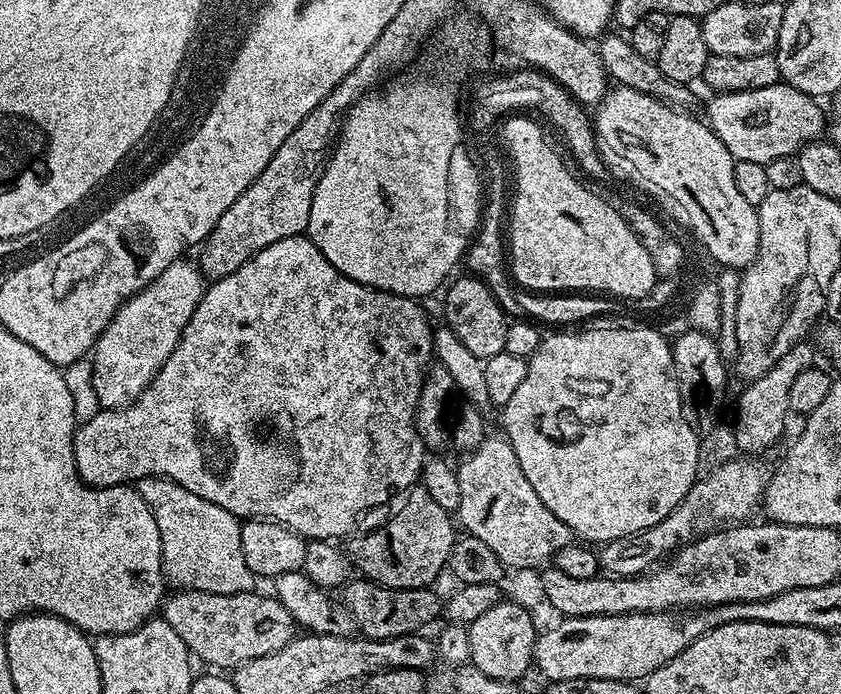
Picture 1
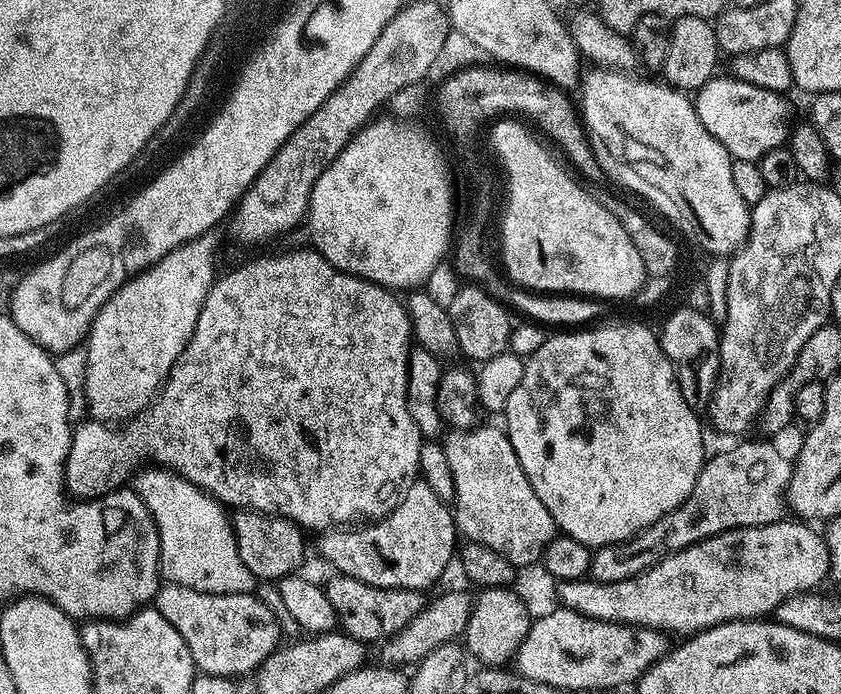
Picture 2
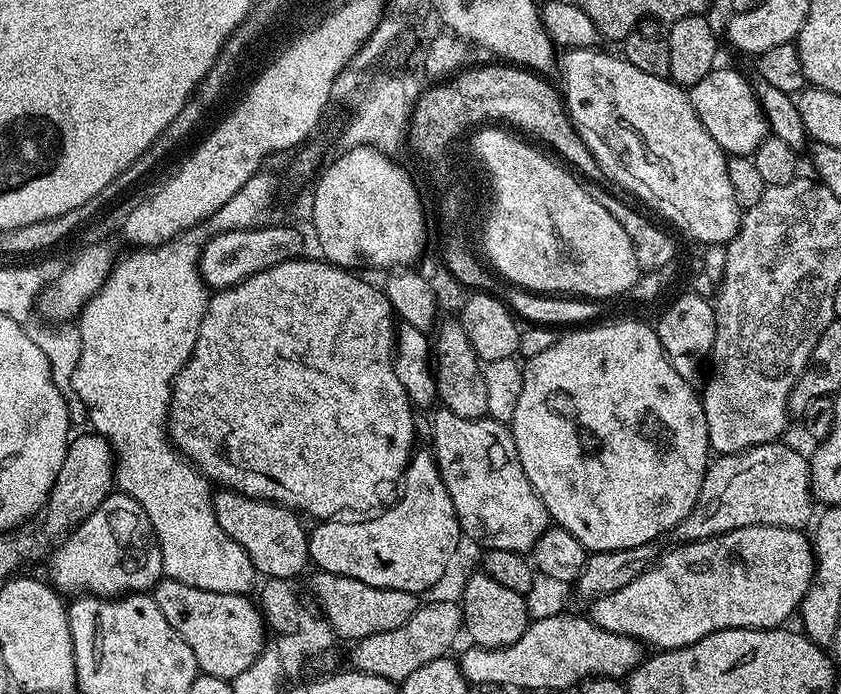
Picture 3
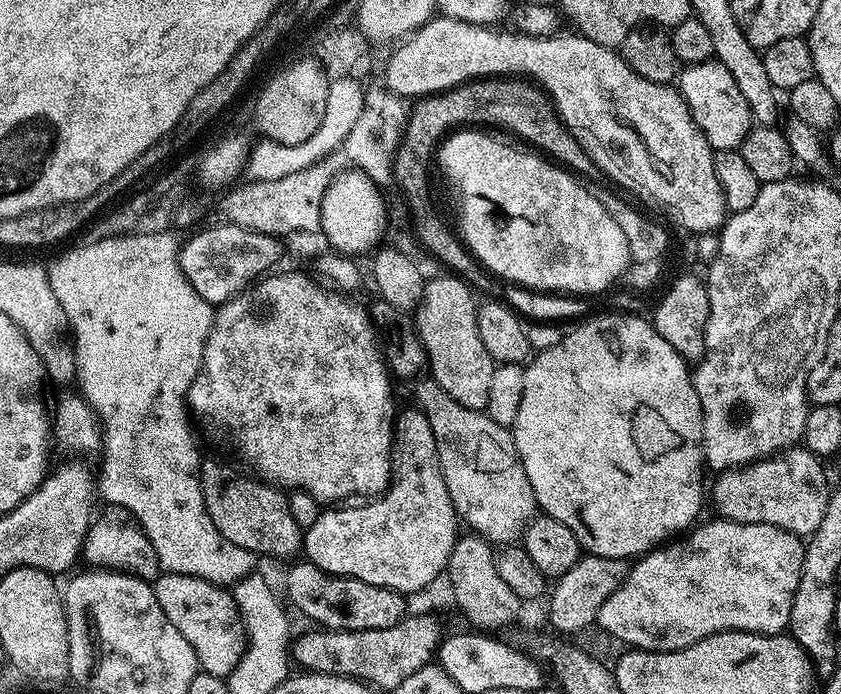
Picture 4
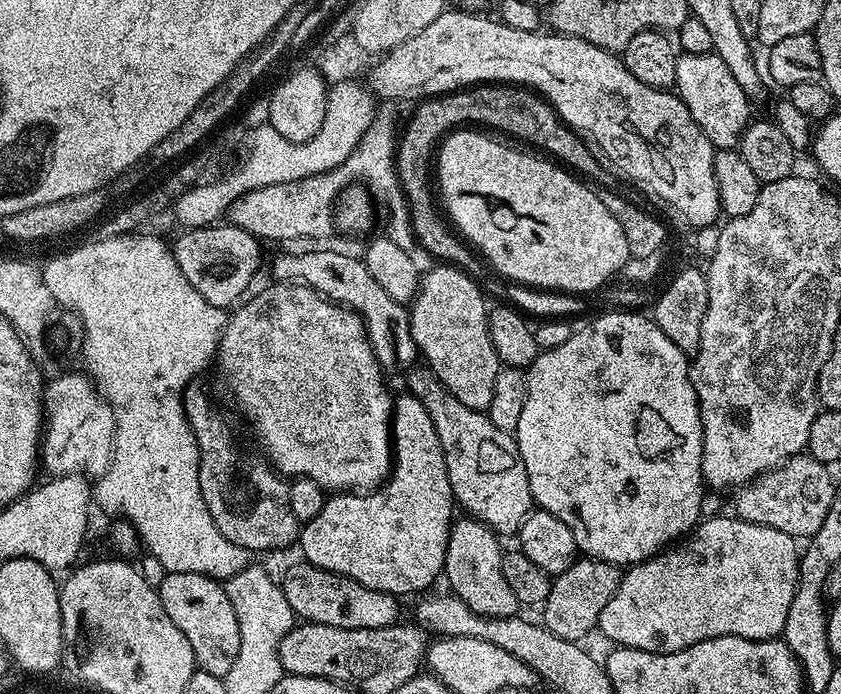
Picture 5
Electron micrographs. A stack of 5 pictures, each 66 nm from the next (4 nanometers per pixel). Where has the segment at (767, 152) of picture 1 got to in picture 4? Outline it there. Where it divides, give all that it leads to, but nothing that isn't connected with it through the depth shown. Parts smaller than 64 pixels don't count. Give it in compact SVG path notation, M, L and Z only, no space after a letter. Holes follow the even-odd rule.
M715 58L685 67L678 77L678 91L680 97L686 102L694 122L700 127L700 133L708 139L708 145L713 150L739 149L748 133L754 128L752 111L750 106L746 106L746 98L742 98L742 90L738 90L738 85L734 83L734 77L730 75L730 70L726 70L726 66L722 66L720 61Z

